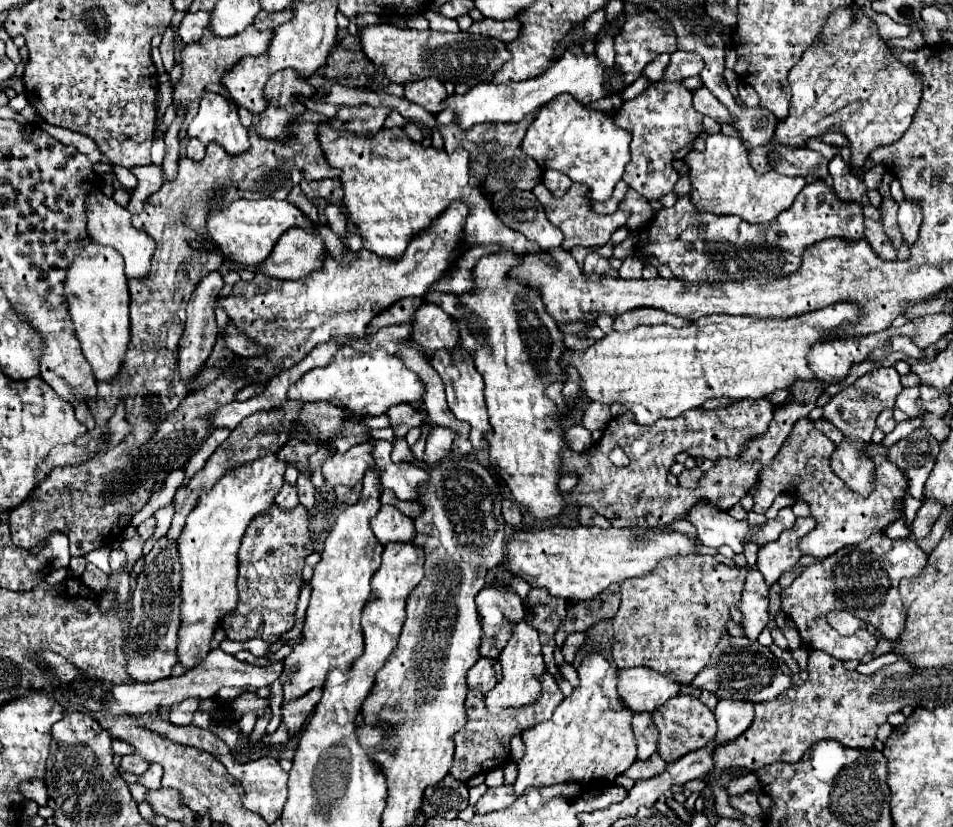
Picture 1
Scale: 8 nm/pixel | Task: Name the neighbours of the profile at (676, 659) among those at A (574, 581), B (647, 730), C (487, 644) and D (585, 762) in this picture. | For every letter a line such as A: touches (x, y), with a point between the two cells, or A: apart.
A: touches (658, 566)
B: apart
C: apart
D: touches (615, 666)

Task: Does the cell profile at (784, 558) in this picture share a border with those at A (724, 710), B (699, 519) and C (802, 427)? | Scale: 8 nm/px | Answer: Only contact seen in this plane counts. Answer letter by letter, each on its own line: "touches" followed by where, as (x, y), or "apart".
A: apart
B: touches (780, 533)
C: touches (806, 534)

